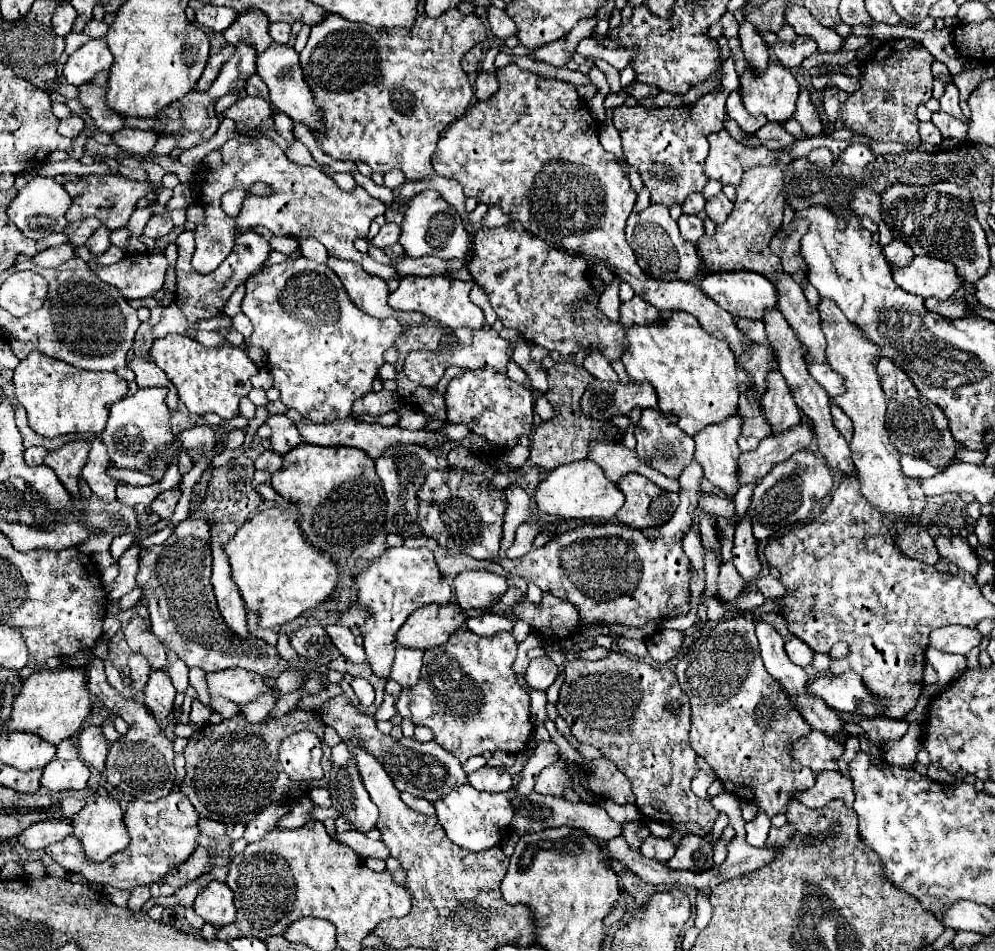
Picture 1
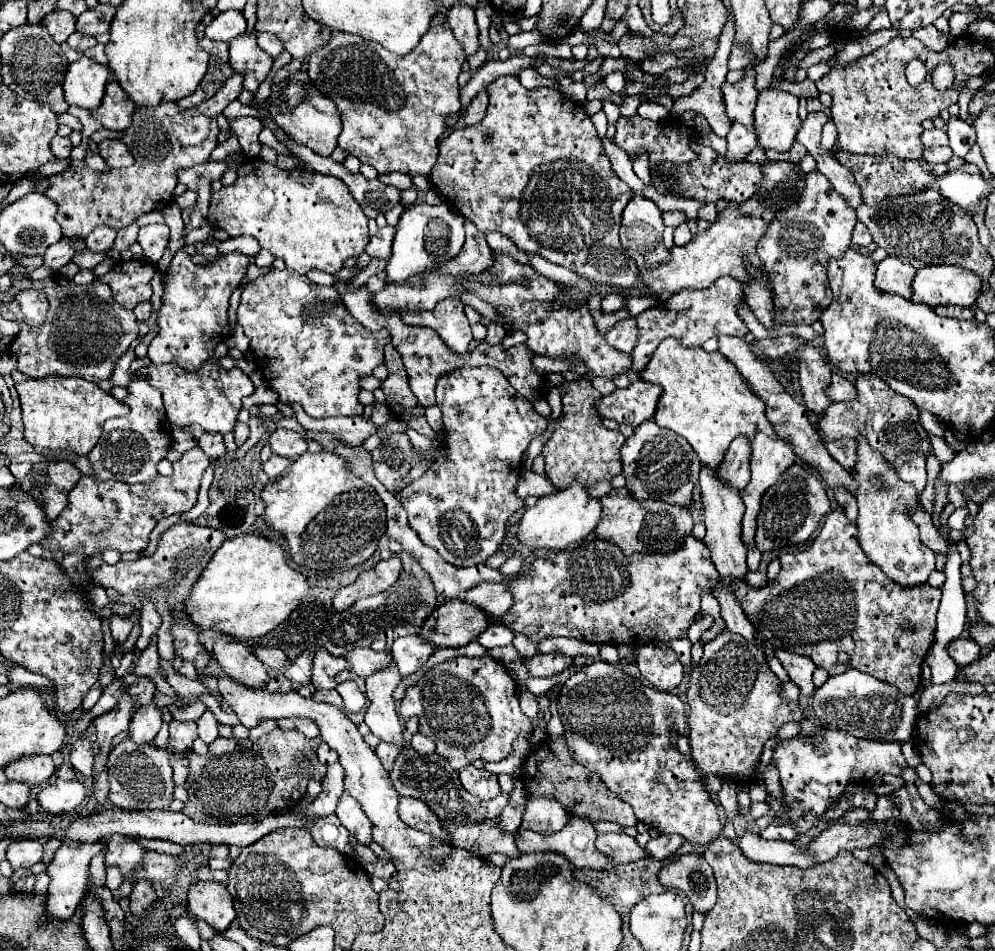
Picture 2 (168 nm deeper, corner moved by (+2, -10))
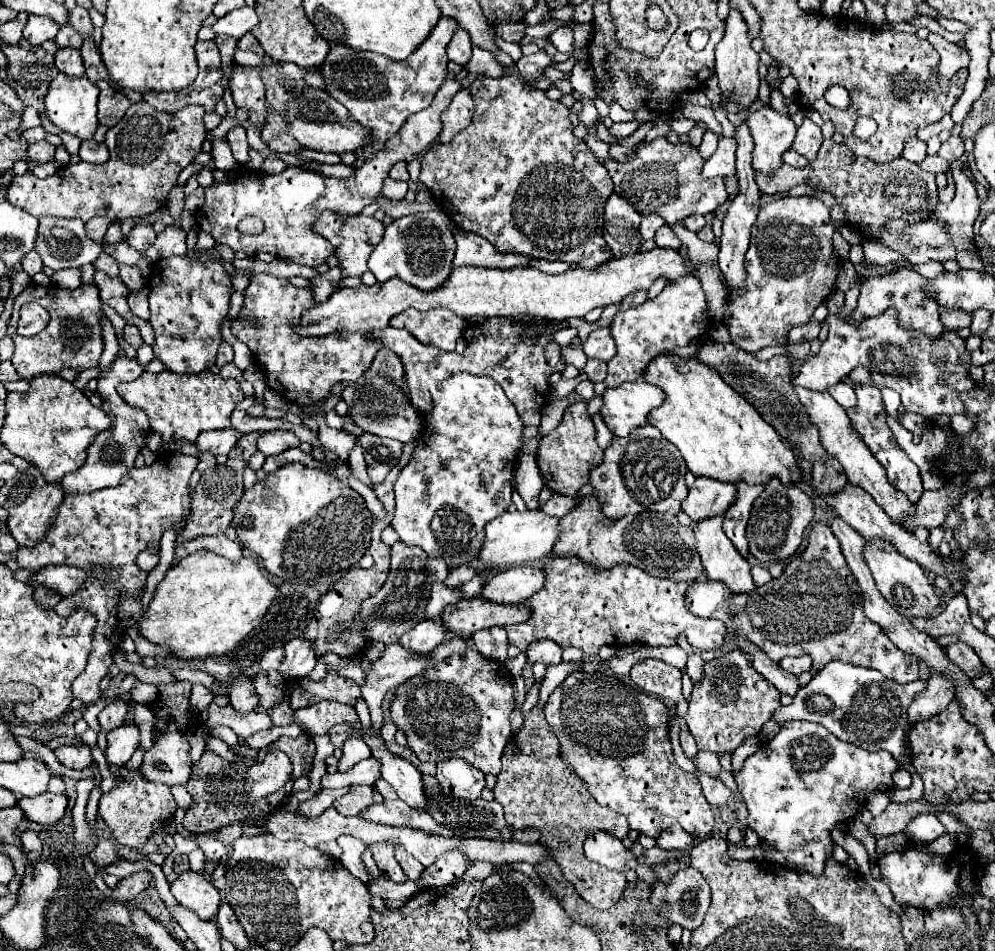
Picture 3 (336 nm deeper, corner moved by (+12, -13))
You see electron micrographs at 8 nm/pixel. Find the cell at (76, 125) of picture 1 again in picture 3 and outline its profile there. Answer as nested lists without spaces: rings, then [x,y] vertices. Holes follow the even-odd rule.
[[[41,140],[41,142],[35,142],[27,148],[27,154],[29,154],[29,168],[35,166],[35,164],[43,164],[43,162],[53,162],[53,152],[55,152],[55,146],[49,144],[47,140]]]

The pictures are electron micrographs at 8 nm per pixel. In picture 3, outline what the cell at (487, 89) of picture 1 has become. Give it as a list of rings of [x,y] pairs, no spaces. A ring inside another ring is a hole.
[[[461,88],[455,96],[453,102],[449,104],[449,108],[441,114],[441,122],[443,122],[443,130],[439,134],[439,142],[447,144],[451,142],[451,138],[461,132],[463,128],[467,128],[471,124],[473,118],[473,100],[469,94],[469,88]]]

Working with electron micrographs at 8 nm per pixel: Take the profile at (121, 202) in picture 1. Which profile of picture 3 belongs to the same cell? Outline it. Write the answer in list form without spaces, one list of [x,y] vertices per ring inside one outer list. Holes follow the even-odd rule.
[[[147,102],[131,104],[117,126],[107,132],[109,162],[99,166],[67,164],[49,178],[37,178],[31,172],[15,176],[7,190],[7,202],[27,210],[35,218],[63,216],[89,222],[93,216],[107,216],[113,222],[121,222],[125,218],[147,216],[165,206],[169,190],[177,184],[177,176],[201,152],[207,134],[203,114],[201,106],[187,106],[177,114],[165,114]]]

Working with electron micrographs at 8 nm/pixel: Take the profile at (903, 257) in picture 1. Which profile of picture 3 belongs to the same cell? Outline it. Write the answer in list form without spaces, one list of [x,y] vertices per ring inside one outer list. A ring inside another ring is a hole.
[[[905,268],[889,272],[889,274],[883,274],[883,276],[867,278],[859,286],[861,288],[859,302],[857,302],[857,308],[853,310],[853,314],[849,316],[849,322],[853,326],[859,326],[865,318],[879,316],[885,310],[895,308],[899,324],[903,328],[907,328],[907,330],[919,330],[919,332],[923,332],[923,334],[927,334],[931,338],[939,338],[939,336],[943,336],[945,326],[939,320],[939,304],[933,302],[935,298],[931,298],[931,294],[927,294],[925,286],[927,286],[927,278],[919,276],[913,270],[905,270]]]

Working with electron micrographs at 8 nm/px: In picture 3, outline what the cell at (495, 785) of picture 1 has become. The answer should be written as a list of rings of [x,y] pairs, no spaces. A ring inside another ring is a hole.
[[[455,758],[439,762],[435,778],[437,778],[439,786],[443,786],[451,796],[465,798],[465,800],[479,798],[479,794],[485,786],[483,772],[479,772],[475,766],[471,766],[463,760],[455,760]]]

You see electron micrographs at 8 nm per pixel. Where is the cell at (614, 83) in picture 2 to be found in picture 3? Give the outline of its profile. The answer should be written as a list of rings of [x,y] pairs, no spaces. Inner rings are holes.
[[[613,102],[613,104],[611,104],[611,114],[609,114],[609,118],[611,118],[613,122],[629,122],[629,120],[635,120],[635,112],[627,112],[627,110],[623,110],[617,102]]]

